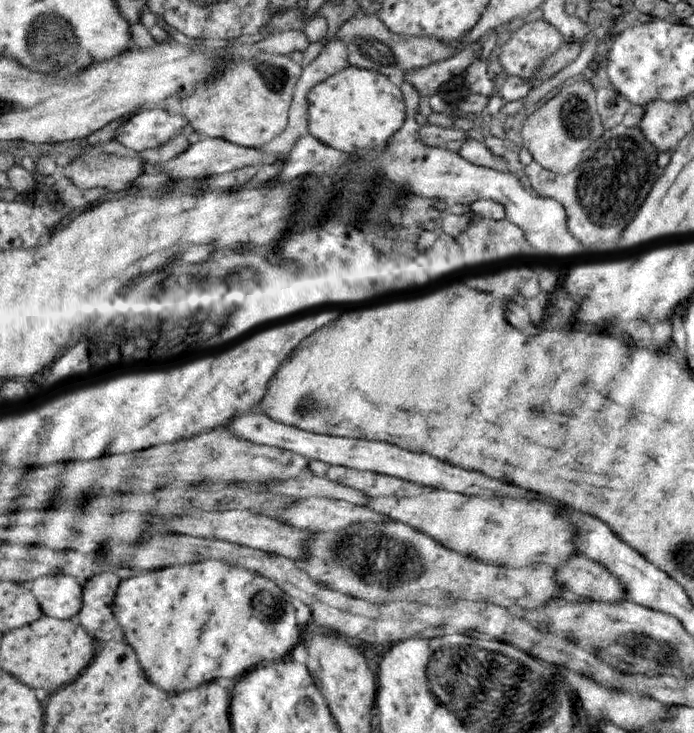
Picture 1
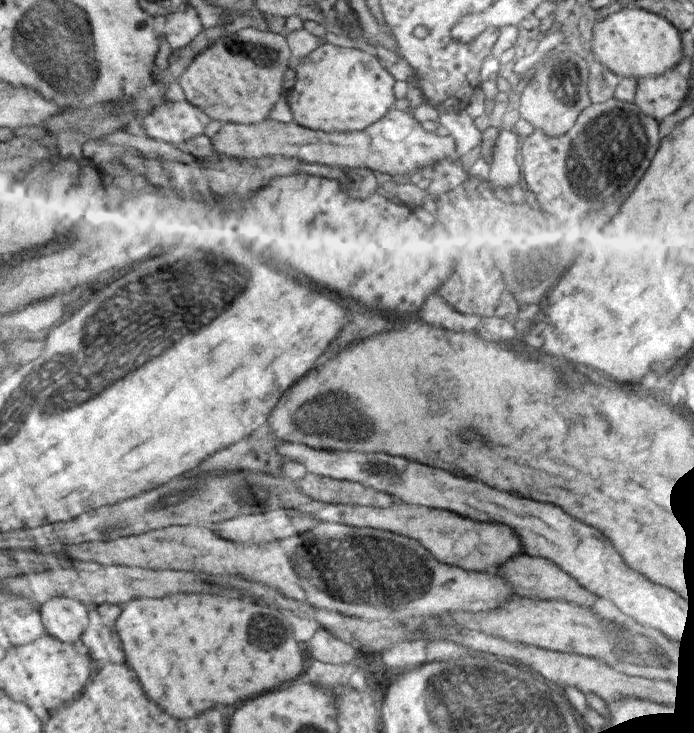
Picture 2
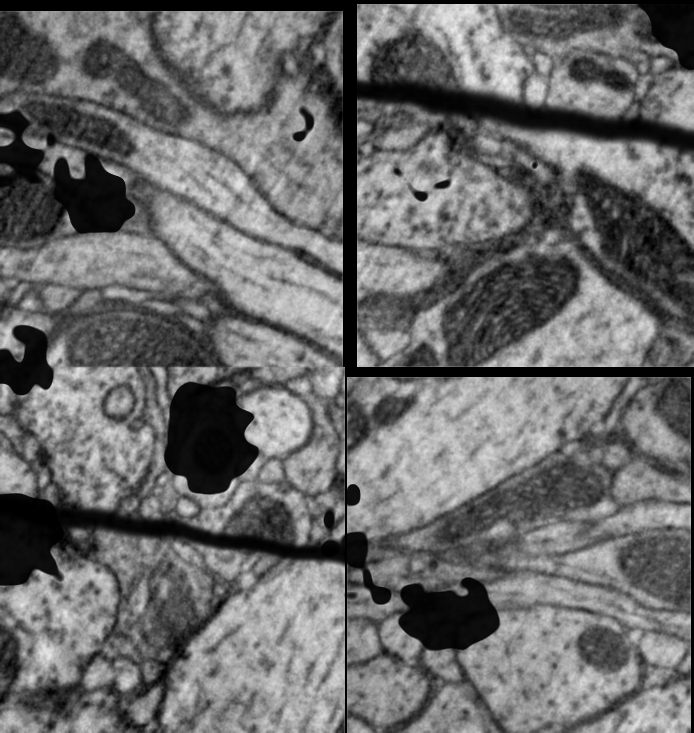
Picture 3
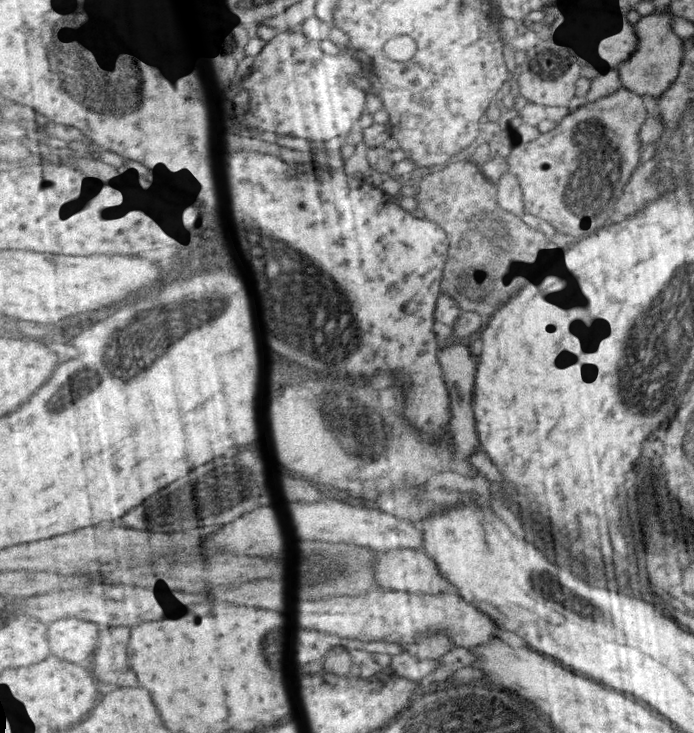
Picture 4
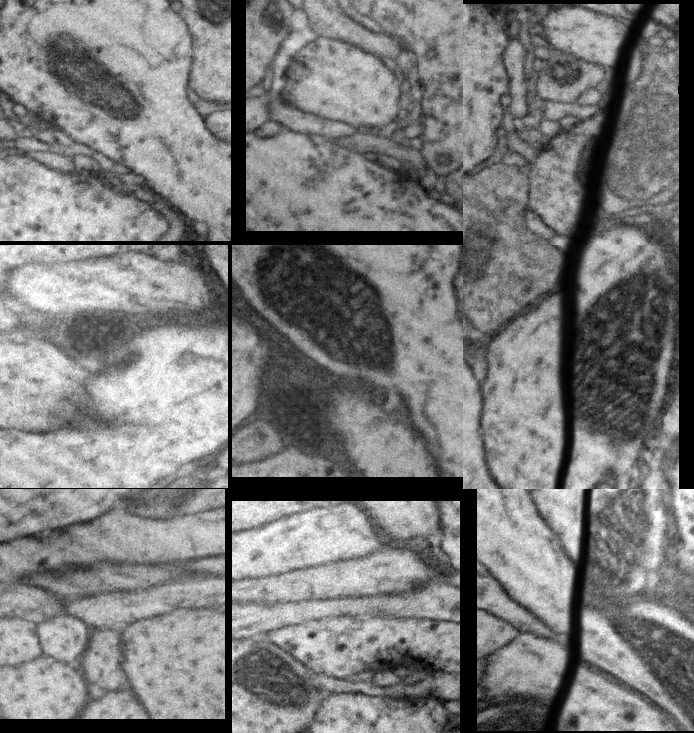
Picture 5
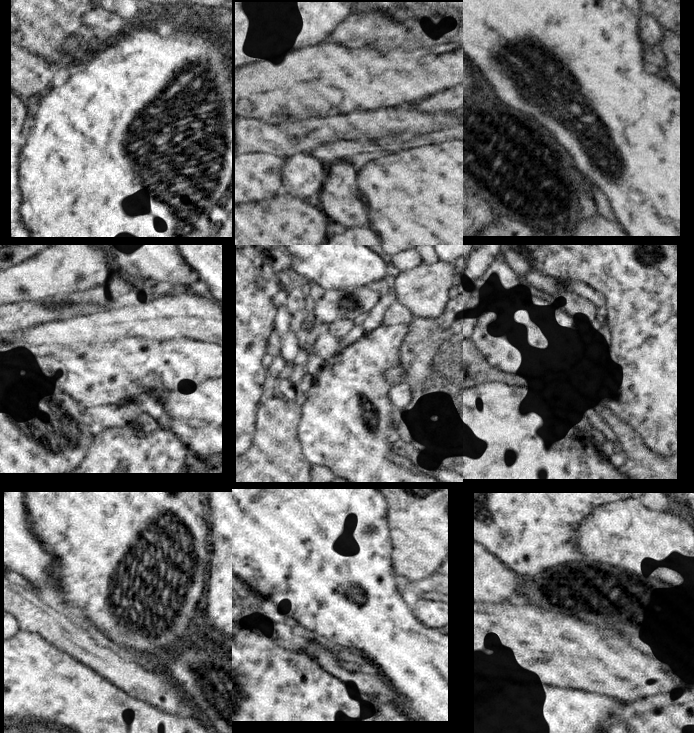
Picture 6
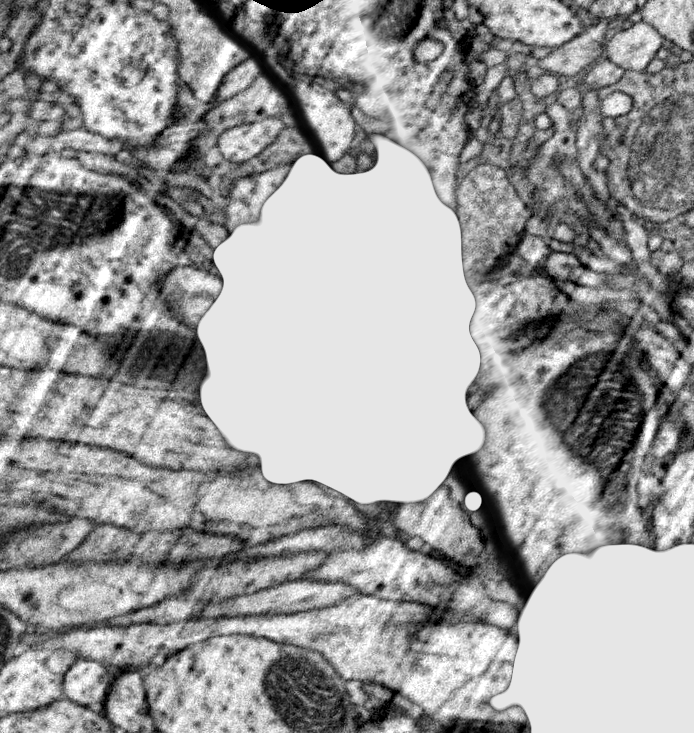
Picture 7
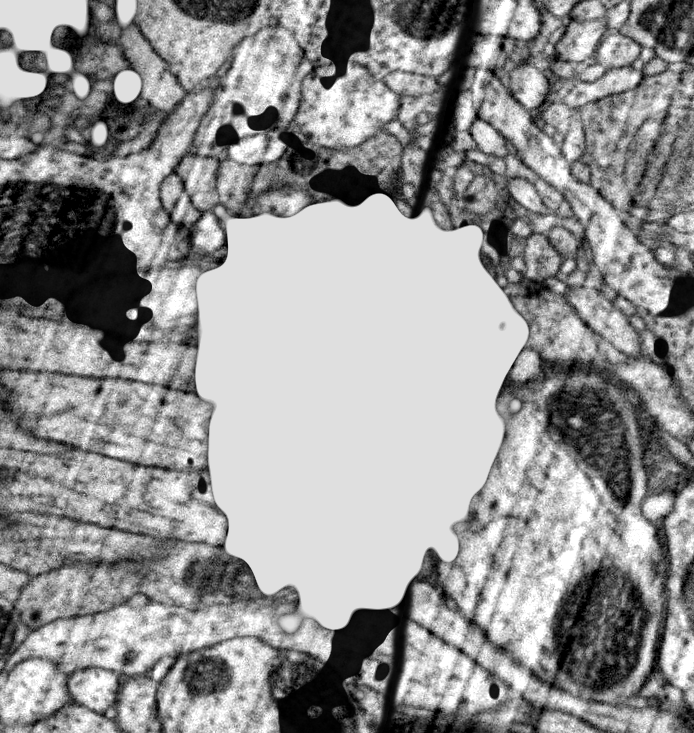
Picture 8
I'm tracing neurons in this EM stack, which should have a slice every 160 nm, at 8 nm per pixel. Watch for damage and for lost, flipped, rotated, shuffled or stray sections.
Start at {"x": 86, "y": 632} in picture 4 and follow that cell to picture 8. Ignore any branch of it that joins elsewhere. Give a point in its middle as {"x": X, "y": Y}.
{"x": 97, "y": 689}

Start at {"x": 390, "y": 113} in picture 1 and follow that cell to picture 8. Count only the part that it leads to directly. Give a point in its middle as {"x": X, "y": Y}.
{"x": 343, "y": 104}

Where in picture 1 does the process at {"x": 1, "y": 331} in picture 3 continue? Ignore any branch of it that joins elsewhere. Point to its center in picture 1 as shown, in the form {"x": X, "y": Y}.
{"x": 279, "y": 712}

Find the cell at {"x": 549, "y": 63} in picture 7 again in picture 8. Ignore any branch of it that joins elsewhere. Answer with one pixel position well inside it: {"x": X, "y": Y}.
{"x": 579, "y": 40}

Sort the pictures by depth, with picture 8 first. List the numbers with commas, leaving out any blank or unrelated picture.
8, 7, 6, 5, 4, 3, 2, 1

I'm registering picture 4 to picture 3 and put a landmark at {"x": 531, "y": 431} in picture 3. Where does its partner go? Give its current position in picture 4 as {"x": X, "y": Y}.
{"x": 207, "y": 429}

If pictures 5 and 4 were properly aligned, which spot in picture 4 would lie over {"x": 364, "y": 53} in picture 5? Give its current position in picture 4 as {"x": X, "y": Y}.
{"x": 317, "y": 69}

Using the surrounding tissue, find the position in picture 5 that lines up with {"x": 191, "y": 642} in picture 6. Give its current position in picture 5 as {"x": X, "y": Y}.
{"x": 649, "y": 634}

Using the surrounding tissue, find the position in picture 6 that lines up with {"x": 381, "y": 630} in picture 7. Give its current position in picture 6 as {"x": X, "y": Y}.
{"x": 122, "y": 366}

